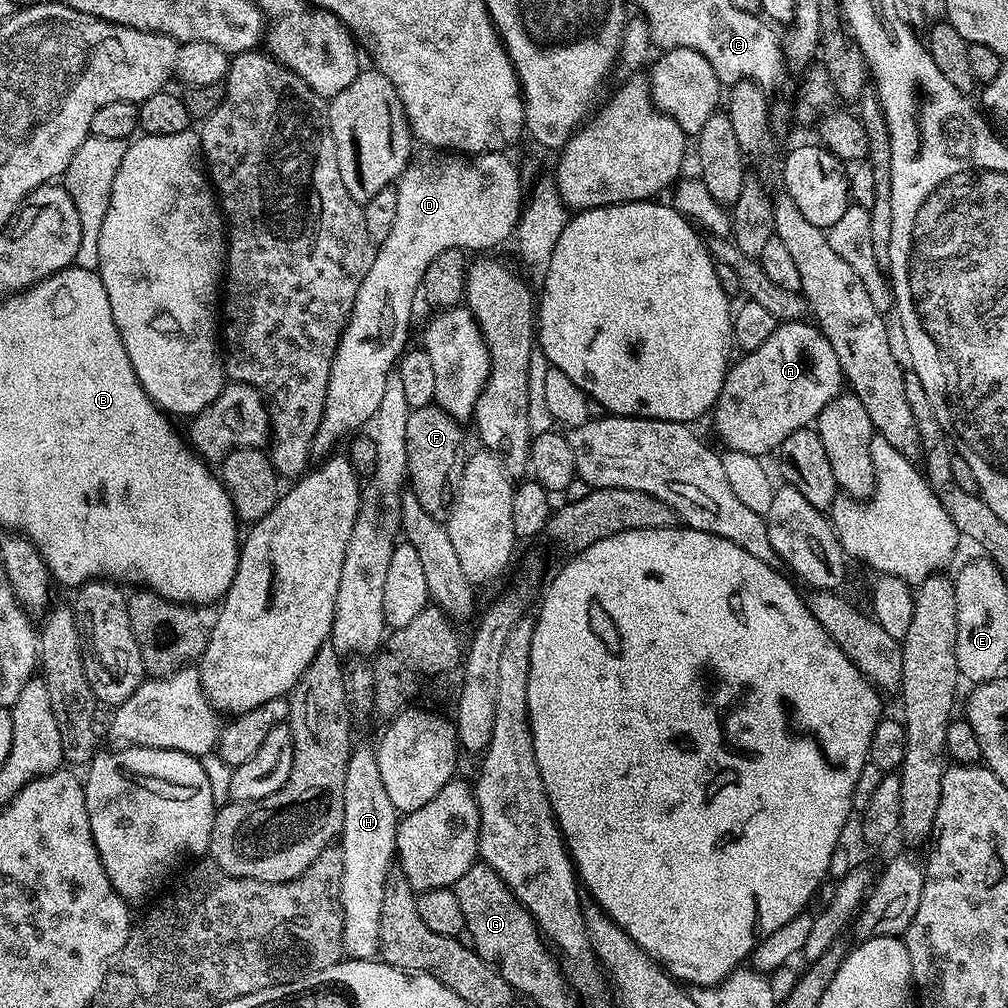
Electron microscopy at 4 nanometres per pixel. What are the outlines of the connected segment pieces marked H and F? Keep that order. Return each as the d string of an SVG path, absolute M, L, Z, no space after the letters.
M353 747L346 766L344 825L338 837L342 850L340 905L344 915L342 942L351 959L370 960L380 951L378 922L382 922L382 890L396 854L398 813L382 786L380 758L375 747Z
M435 403L413 408L410 418L406 418L407 483L418 502L422 502L422 510L426 510L426 514L438 521L443 521L452 511L458 482L462 482L466 459L464 428L465 425L461 421L444 412Z

